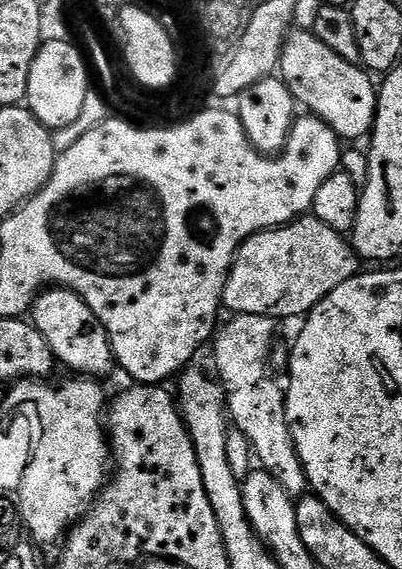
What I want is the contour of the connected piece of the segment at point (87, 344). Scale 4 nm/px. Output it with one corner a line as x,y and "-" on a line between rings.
53,286
42,291
34,299
31,322
39,330
39,334
47,338
47,346
51,346
54,361
61,363
62,360
67,367
77,371
74,373
85,378
102,378
109,371
114,371
115,361
108,332
99,318
91,314
87,302
83,302
83,298
79,298
68,288

